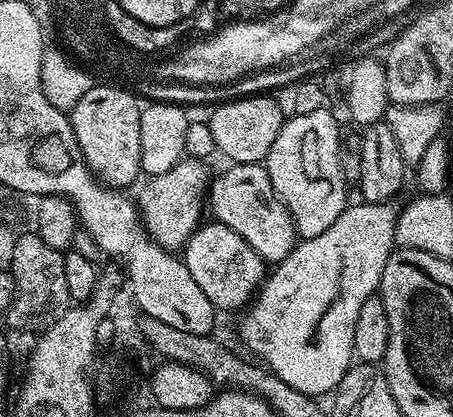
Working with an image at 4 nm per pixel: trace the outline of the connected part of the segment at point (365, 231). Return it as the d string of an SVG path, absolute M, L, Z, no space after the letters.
M361 201L359 205L349 205L343 210L338 216L338 220L334 220L334 224L330 224L330 228L326 228L326 232L322 232L322 236L314 236L313 238L297 241L296 247L290 252L290 256L286 256L286 260L275 263L271 267L270 273L260 283L260 288L256 291L256 297L252 299L250 305L242 314L244 319L240 322L240 338L248 345L249 351L247 350L247 353L255 356L261 363L266 364L290 388L297 389L298 392L311 396L321 396L320 394L331 395L336 387L339 386L342 376L346 376L348 367L353 365L354 320L358 320L358 312L362 309L362 304L366 304L366 300L379 291L380 281L382 280L382 268L386 268L386 260L392 255L392 251L396 246L397 207L392 202Z

